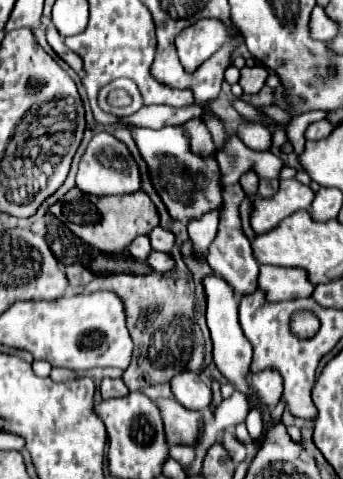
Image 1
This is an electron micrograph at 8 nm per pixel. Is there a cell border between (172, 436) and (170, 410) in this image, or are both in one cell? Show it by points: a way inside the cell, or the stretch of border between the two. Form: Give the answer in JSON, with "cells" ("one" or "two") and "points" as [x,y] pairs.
{"cells":"one","points":[[170,423]]}

